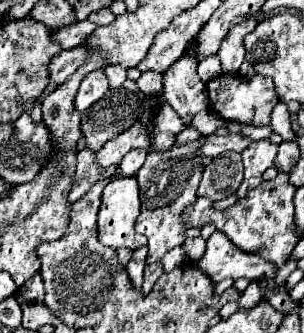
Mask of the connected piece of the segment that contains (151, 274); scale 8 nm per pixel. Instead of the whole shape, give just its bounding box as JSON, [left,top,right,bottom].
[142,262,164,294]

